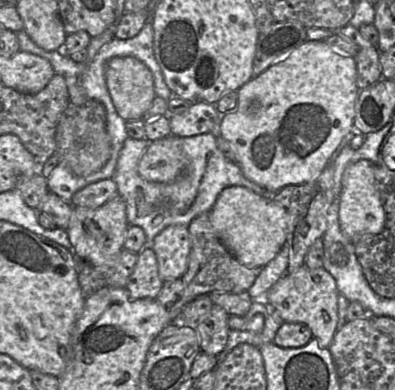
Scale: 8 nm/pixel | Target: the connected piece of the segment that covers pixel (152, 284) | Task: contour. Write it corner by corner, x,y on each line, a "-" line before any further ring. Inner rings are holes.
150,245
138,254
132,274
126,285
131,298
156,299
161,291
163,280
158,272
156,255

